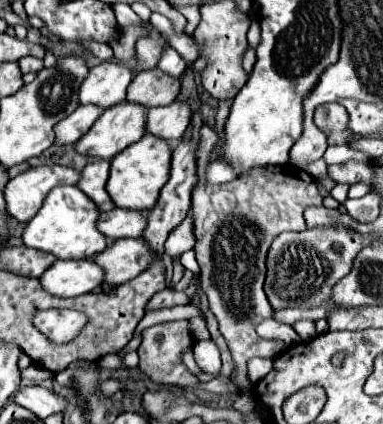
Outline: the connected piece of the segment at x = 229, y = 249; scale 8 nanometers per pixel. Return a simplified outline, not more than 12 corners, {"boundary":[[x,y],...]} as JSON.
{"boundary":[[201,129],[191,213],[201,289],[245,389],[253,357],[287,345],[265,257],[319,207],[315,179],[255,167],[207,183],[215,131]]}

